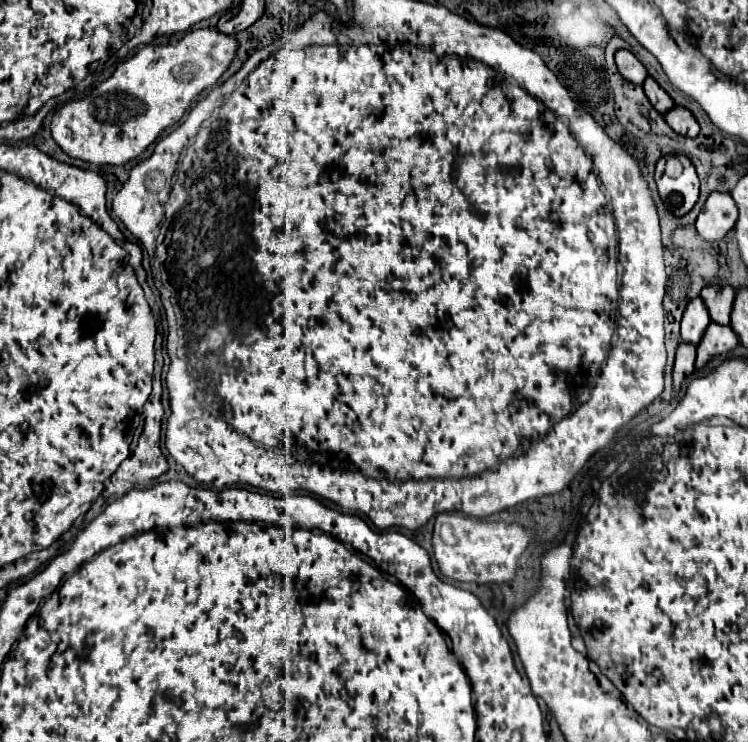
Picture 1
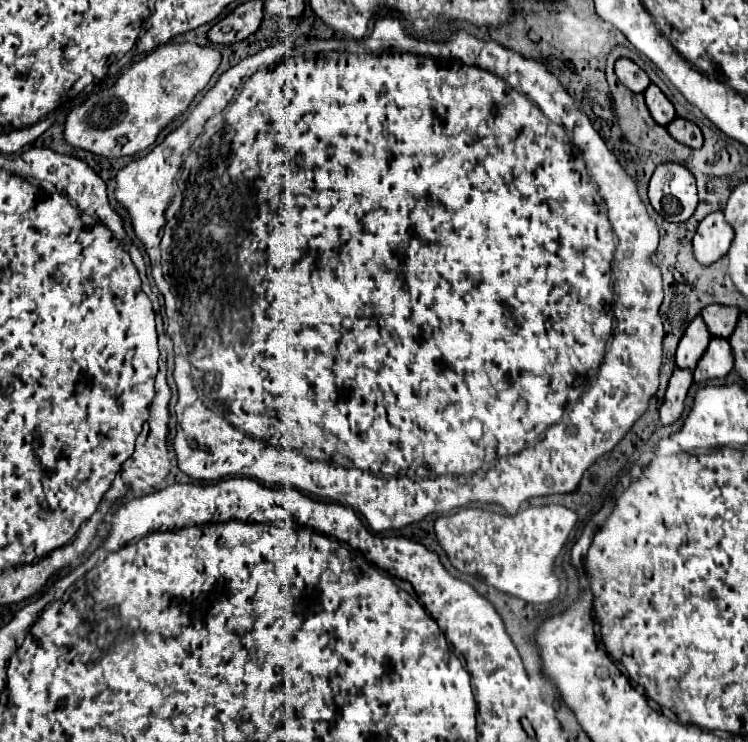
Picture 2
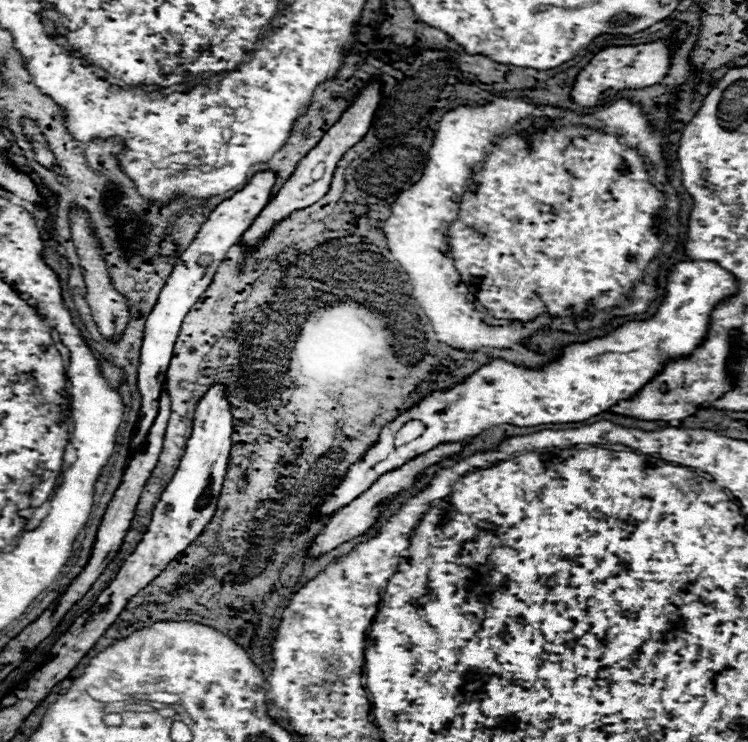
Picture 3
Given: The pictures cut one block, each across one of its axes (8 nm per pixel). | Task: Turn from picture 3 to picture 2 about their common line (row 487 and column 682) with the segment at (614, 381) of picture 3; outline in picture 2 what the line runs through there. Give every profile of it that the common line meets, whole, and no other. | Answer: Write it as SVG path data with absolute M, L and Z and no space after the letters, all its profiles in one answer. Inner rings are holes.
M698 316L690 322L690 326L686 328L680 344L678 344L678 350L676 350L676 366L680 370L694 370L698 360L704 356L706 348L708 348L708 342L710 342L710 334L708 334L708 328L704 326L704 320Z

